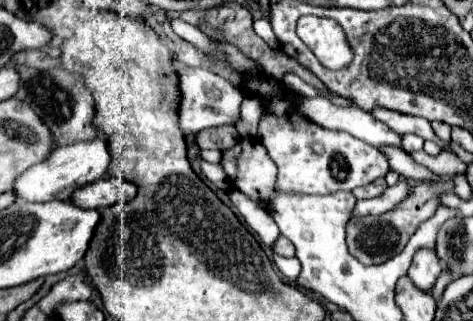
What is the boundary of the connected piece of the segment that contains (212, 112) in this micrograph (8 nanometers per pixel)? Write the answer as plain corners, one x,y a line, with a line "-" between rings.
206,66
202,68
182,68
178,70
180,76
180,90
182,90
182,102
180,102
180,126
184,134
198,134
208,128
218,128
224,124
238,124
240,122
240,104
244,100
244,94
224,78
210,72

